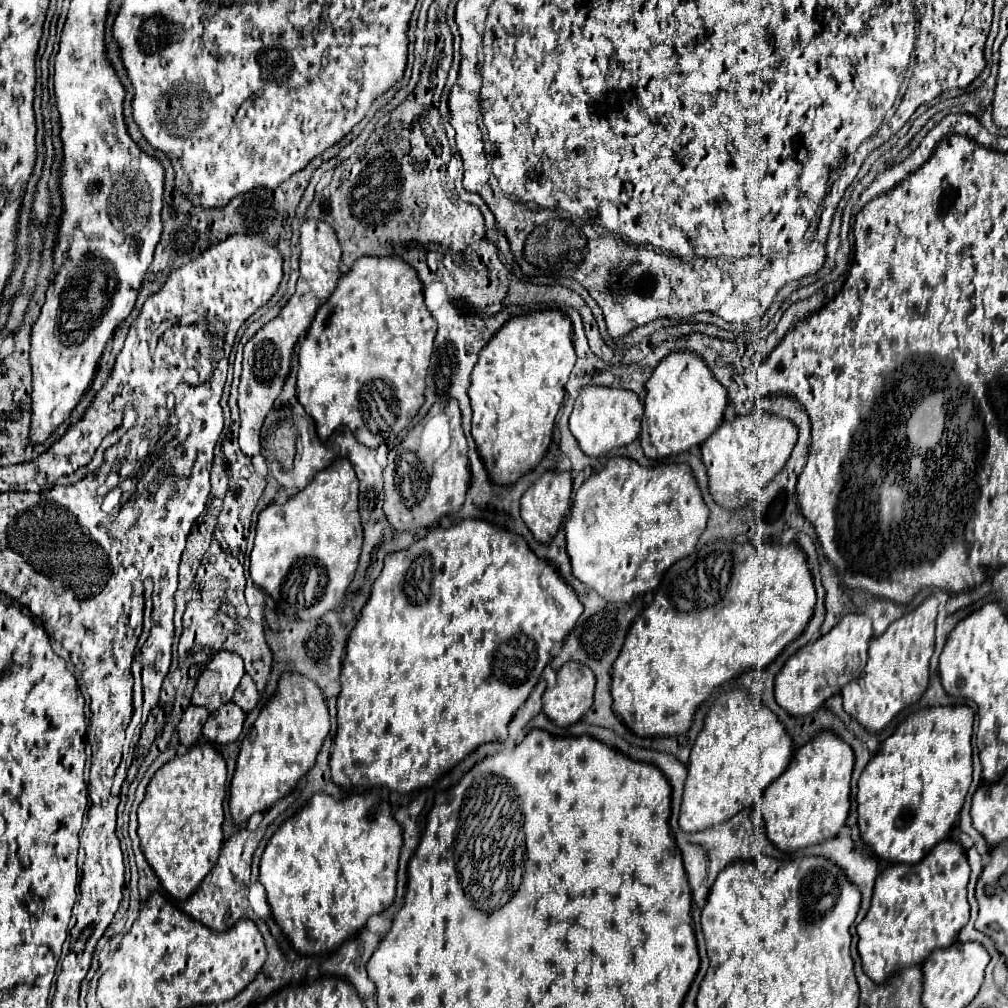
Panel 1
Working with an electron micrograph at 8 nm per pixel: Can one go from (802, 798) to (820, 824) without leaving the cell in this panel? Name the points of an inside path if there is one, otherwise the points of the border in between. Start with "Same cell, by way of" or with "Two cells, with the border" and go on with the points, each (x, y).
Same cell, by way of (819, 803)

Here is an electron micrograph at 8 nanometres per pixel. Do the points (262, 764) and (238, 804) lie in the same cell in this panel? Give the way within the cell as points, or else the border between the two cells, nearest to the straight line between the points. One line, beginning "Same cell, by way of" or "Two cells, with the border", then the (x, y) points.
Same cell, by way of (245, 800)

